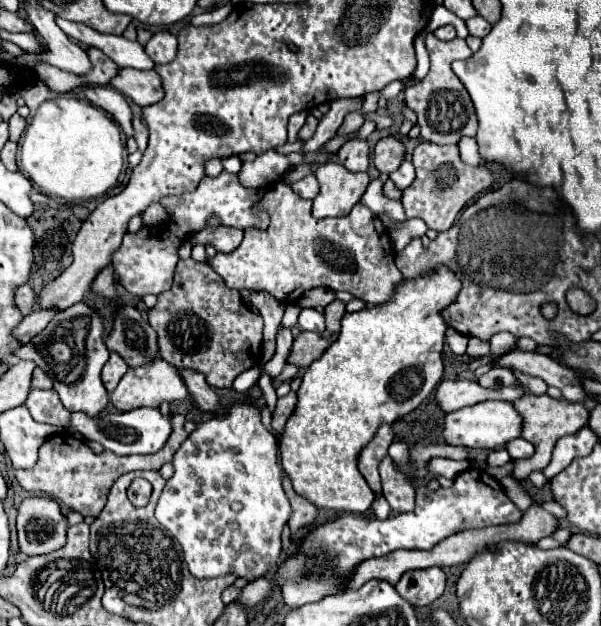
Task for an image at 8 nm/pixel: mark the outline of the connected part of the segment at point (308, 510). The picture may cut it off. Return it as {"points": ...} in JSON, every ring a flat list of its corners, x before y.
{"points":[[282,476,282,484,284,484,284,492,286,492,286,496,290,500,290,506,292,506,292,514,290,514,290,522,288,524,290,524,292,534,296,534,298,528,310,524,316,518,318,510,316,510,316,506,312,502,308,502,306,498,302,498,302,496,298,496,294,492,292,482,290,482,288,476]]}

